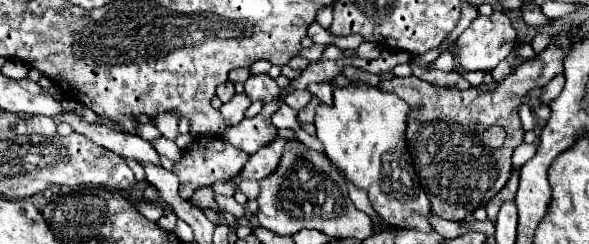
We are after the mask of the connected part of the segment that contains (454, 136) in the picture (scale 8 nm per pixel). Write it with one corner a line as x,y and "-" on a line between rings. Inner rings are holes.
555,38
551,44
533,60
525,60
517,72
507,76
493,92
479,92
475,88
457,90
443,88
409,78
391,78
379,84
381,90
393,92
411,106
407,122
407,148
413,154
413,166
419,182
431,202
431,210
445,220
463,220
467,212
485,206
509,180
511,154
523,142
523,126
517,114
523,94
533,88
545,86
549,80
563,72
565,48
-
421,104
423,108
417,108
-
489,126
501,126
507,132
503,148
489,148
481,142
483,130

